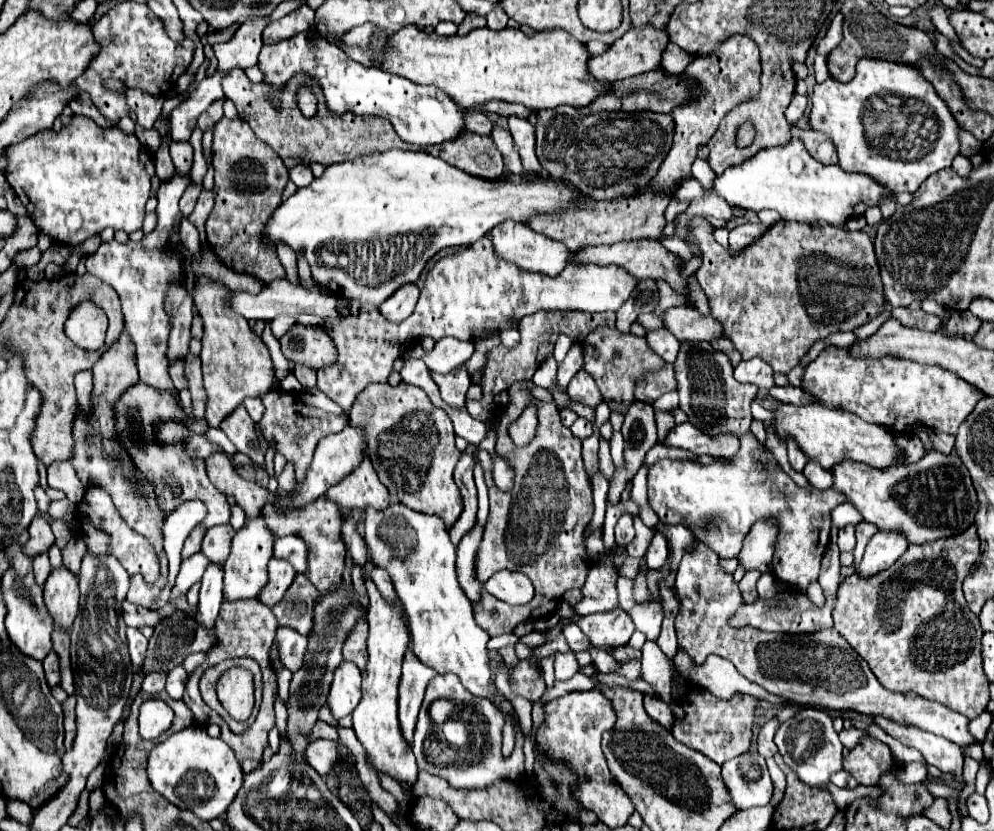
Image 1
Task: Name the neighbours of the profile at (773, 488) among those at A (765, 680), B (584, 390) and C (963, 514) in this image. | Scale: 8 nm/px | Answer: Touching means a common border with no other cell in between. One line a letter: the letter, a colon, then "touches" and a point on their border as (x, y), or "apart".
A: touches (707, 546)
B: apart
C: touches (841, 492)

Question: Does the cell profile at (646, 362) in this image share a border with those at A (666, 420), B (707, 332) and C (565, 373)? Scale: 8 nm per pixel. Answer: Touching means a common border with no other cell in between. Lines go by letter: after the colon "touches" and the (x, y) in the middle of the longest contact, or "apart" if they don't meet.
A: apart
B: apart
C: touches (583, 354)

